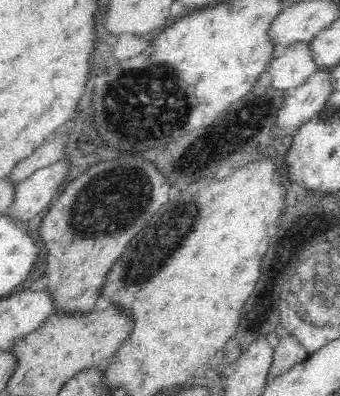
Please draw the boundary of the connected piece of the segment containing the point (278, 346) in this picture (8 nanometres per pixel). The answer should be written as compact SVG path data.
M284 333L273 343L272 366L268 370L270 378L279 378L292 366L303 362L309 354L306 349L291 335Z

